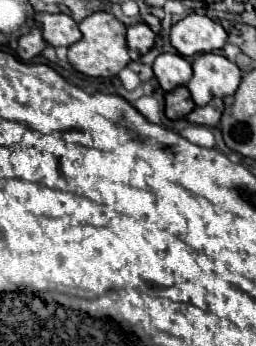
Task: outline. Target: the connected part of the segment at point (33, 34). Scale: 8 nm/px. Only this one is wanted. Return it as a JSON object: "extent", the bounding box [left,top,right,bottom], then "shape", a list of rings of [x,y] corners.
{"extent":[17,27,45,61],"shape":[[[33,27],[29,33],[21,35],[19,37],[19,47],[17,47],[17,55],[23,59],[23,61],[31,61],[35,55],[39,55],[43,49],[45,49],[45,41],[43,41],[43,35],[37,27]]]}

